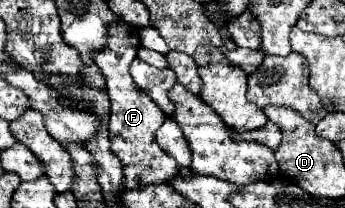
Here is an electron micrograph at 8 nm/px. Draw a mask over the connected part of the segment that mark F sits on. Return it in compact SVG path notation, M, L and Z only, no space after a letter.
M116 21L116 25L108 27L108 45L104 45L104 49L100 49L100 53L96 53L94 57L96 65L104 73L110 103L112 103L110 129L108 129L110 147L112 147L112 153L116 153L116 157L124 165L124 187L126 189L144 187L150 183L166 183L178 171L176 161L172 161L172 157L168 157L154 141L154 133L166 121L166 115L158 109L158 105L144 91L136 87L128 71L138 51L136 45L140 45L138 29L132 29L132 25L124 25L124 21Z

